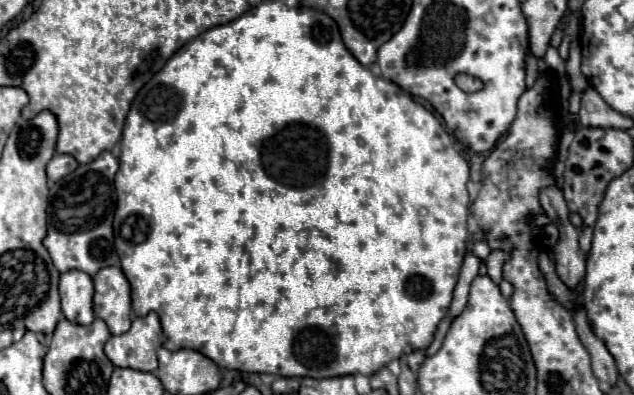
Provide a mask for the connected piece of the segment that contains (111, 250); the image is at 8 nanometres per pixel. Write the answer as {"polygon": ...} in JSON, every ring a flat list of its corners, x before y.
{"polygon":[[103,151,95,161,79,165,73,173,57,181,49,191,49,225,43,239,53,265,59,273,69,269,85,271,95,275,99,269,109,265,119,265,119,257,113,245,113,211,115,211,115,187,113,177,119,169,119,161]]}

